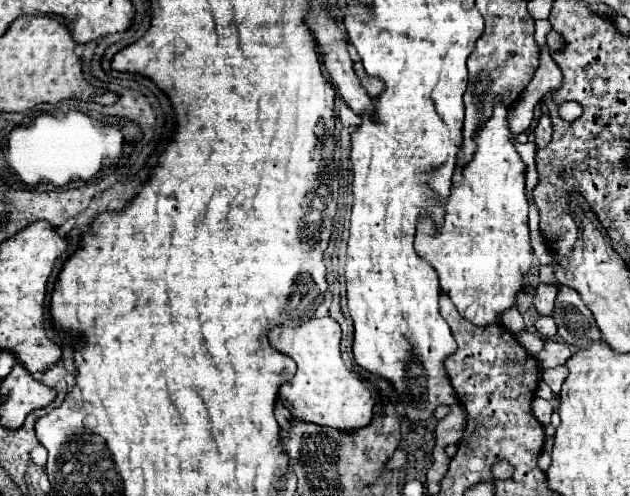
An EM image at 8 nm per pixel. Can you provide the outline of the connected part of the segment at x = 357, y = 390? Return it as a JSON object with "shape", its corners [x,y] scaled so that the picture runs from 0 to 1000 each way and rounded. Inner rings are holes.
{"shape":[[[494,641],[478,657],[437,657],[427,665],[430,694],[471,734],[468,758],[443,782],[443,806],[468,847],[529,859],[538,867],[576,863],[592,843],[595,802],[567,754],[551,746],[541,722],[541,657],[529,641]]]}

